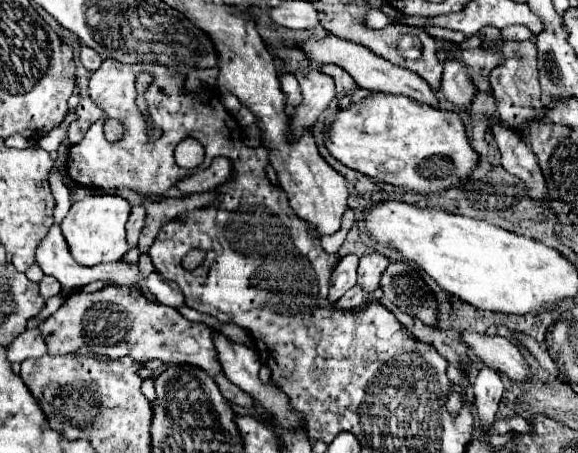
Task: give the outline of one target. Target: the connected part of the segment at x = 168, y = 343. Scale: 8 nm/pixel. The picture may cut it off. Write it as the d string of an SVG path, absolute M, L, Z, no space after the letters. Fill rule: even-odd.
M109 285L95 293L75 291L53 315L39 323L39 333L47 343L49 355L67 355L85 345L95 355L105 355L109 359L121 359L127 355L139 363L147 359L159 359L163 363L193 363L205 369L211 377L221 373L211 327L187 321L177 309L159 301L149 301L137 287Z

